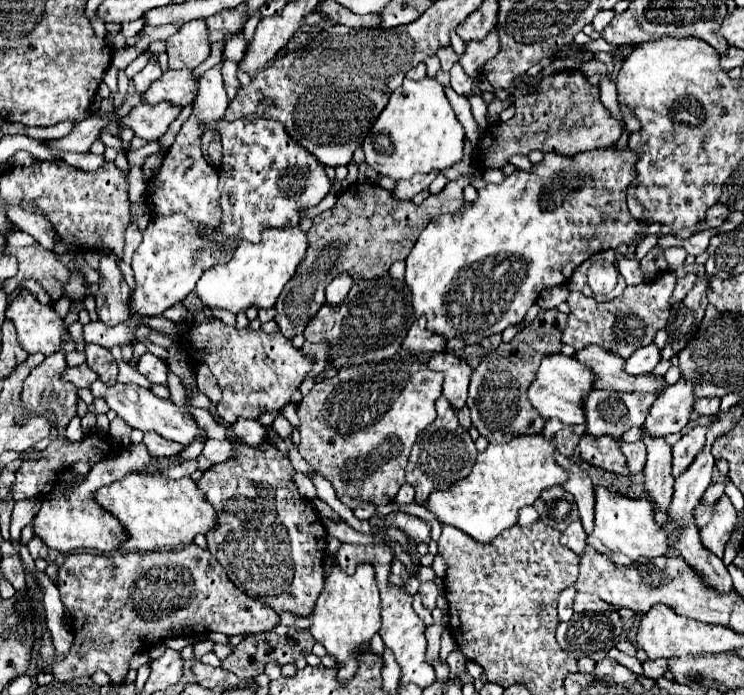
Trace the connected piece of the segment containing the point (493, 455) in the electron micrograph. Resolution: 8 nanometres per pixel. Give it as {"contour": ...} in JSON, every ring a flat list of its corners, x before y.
{"contour":[[542,433,520,435,510,443,488,445,472,473,452,485,450,491,432,493,426,501,426,509,432,511,442,525,452,525,480,543,490,543,504,529,516,525,518,511,526,505,534,505,544,489,564,485,568,481,566,471,554,459,554,445]]}

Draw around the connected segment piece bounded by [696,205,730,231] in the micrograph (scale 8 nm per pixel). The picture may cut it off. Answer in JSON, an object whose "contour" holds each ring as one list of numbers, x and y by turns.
{"contour":[[714,205,712,209,708,209,706,217,696,225,696,231,706,231,706,229,716,229,724,223,724,219,728,217,728,209,726,205]]}

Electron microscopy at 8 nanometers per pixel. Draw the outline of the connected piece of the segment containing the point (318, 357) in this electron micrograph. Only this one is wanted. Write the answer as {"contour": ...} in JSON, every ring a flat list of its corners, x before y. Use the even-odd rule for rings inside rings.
{"contour":[[305,341,301,347,301,351,302,355,307,355,314,359,314,367,312,367,312,371,310,371,304,379,312,379,312,377,316,377,318,373,322,373,322,371,324,371,326,355,328,355,328,351,330,351,330,347,328,347,324,341,322,341,322,343,310,343]]}

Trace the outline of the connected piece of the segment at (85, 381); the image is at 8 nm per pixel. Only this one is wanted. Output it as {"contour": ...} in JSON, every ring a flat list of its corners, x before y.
{"contour":[[80,365,80,367,68,367,68,369,64,369,62,379,68,381,68,383,72,383,76,389,82,389,82,387,90,387,98,379,98,375,94,375,88,365]]}

